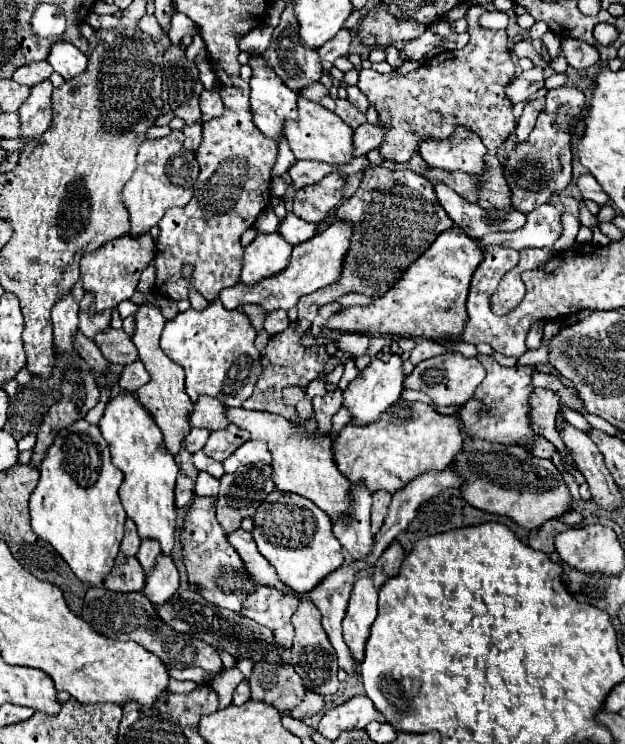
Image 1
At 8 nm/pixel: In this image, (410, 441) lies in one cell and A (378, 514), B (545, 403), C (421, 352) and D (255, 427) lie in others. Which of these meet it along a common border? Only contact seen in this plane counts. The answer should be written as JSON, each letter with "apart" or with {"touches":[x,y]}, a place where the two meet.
{"A":{"touches":[383,490]},"B":"apart","C":"apart","D":{"touches":[335,462]}}

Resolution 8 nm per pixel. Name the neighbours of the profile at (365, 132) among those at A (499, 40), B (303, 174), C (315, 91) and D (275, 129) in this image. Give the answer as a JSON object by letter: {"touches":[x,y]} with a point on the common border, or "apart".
{"A":{"touches":[386,132]},"B":"apart","C":"apart","D":"apart"}

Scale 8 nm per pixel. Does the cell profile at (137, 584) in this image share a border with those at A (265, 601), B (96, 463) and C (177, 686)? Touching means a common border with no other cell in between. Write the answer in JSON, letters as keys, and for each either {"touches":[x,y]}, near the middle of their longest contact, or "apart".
{"A":"apart","B":{"touches":[111,568]},"C":"apart"}

